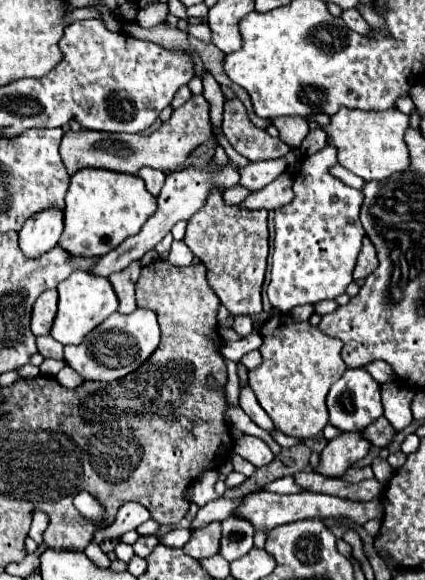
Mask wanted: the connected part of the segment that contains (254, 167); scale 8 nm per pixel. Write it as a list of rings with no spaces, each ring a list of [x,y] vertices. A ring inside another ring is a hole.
[[[290,151],[286,157],[280,159],[256,161],[256,163],[250,161],[246,167],[238,167],[240,185],[250,191],[258,191],[266,187],[270,181],[274,181],[276,177],[280,177],[286,171],[286,165],[294,165],[300,157],[302,157],[300,151]]]

